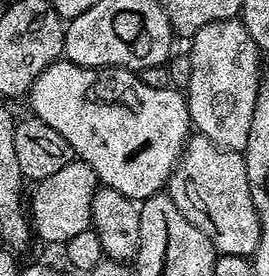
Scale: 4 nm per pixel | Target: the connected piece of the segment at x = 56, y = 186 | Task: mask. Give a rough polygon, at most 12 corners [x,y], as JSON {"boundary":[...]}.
{"boundary":[[72,161],[29,195],[34,234],[66,245],[91,226],[100,186]]}

